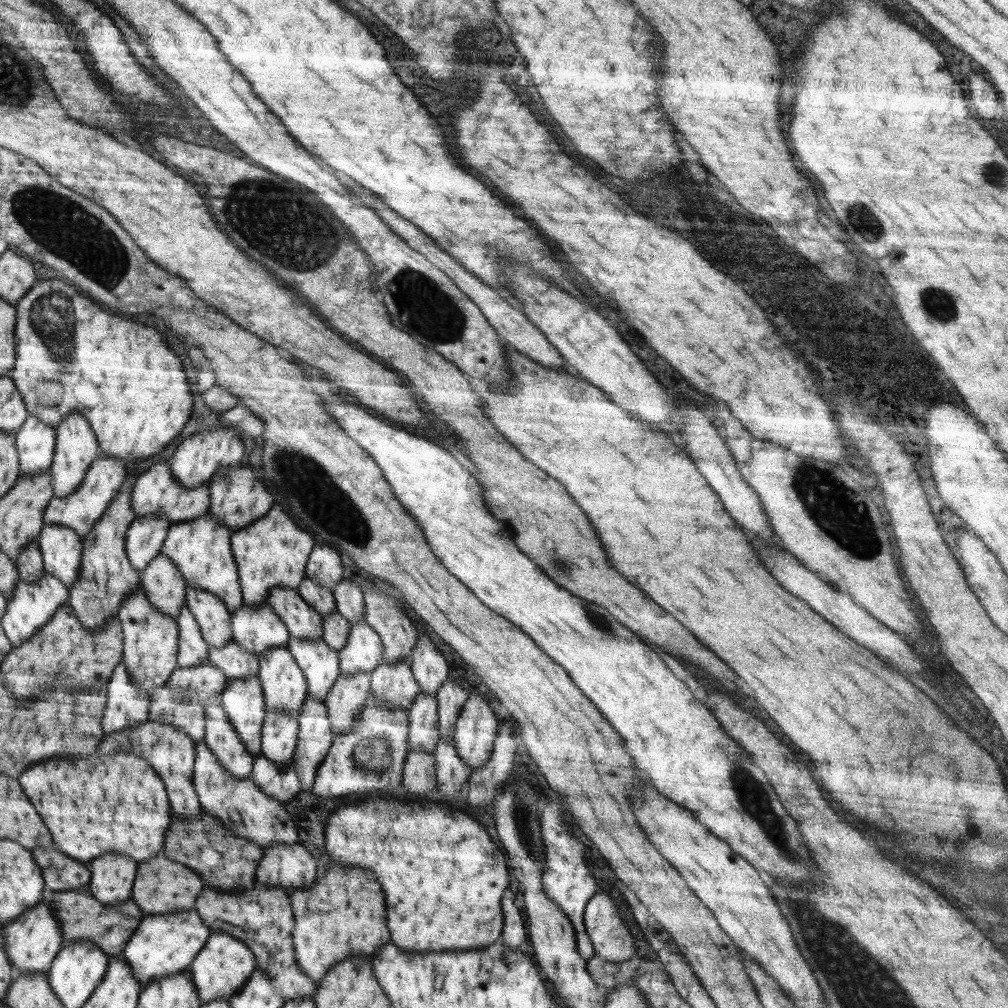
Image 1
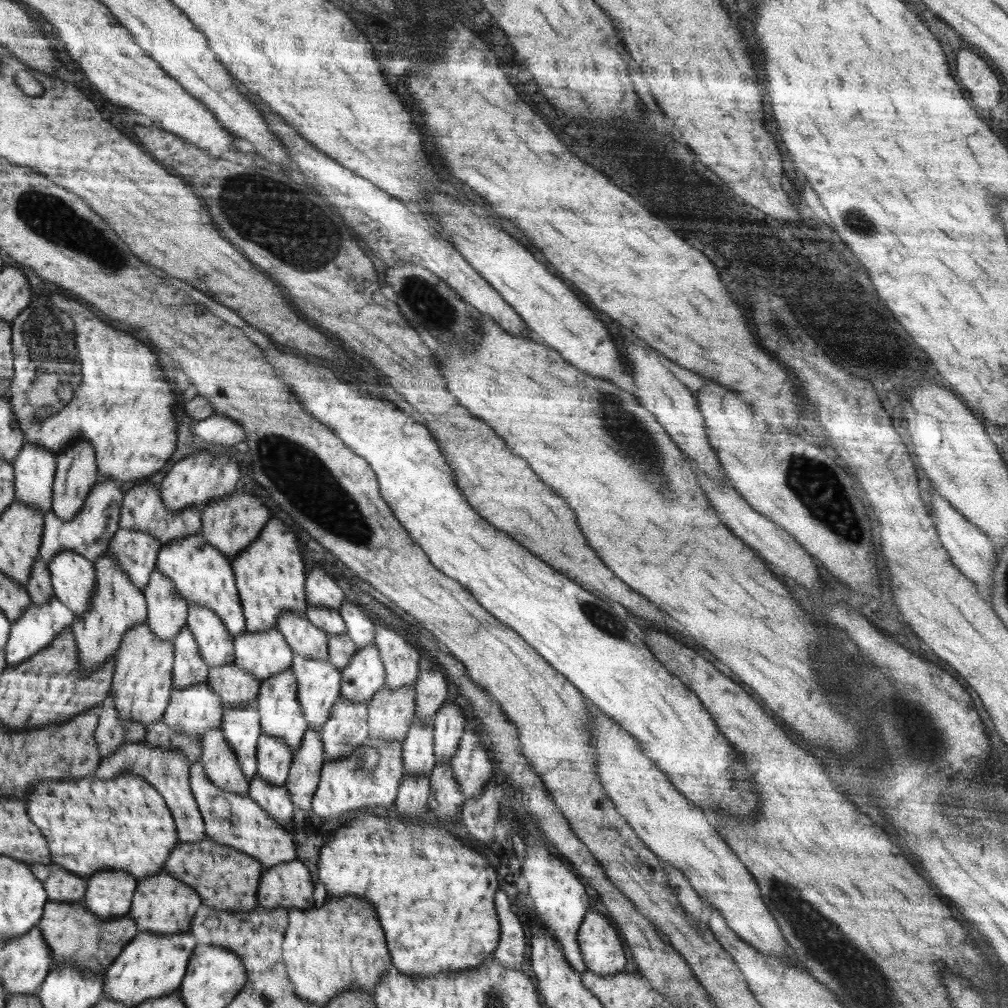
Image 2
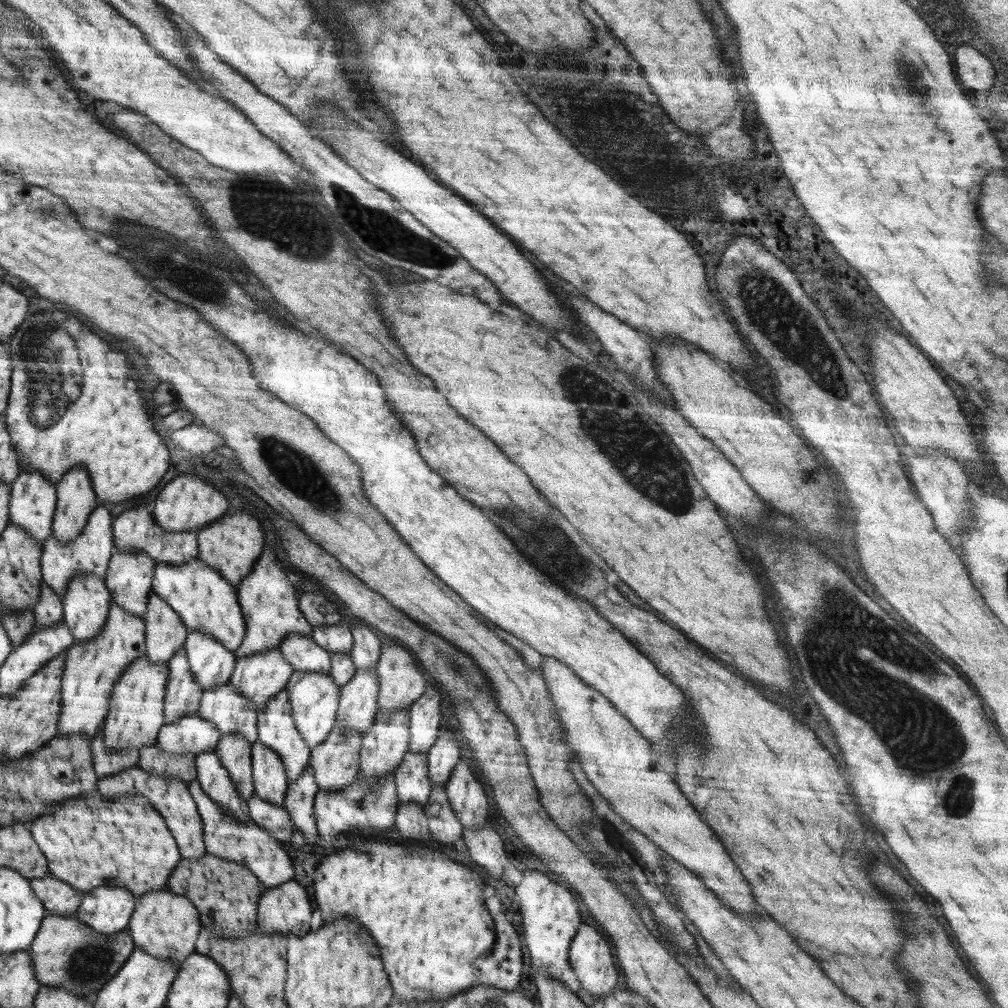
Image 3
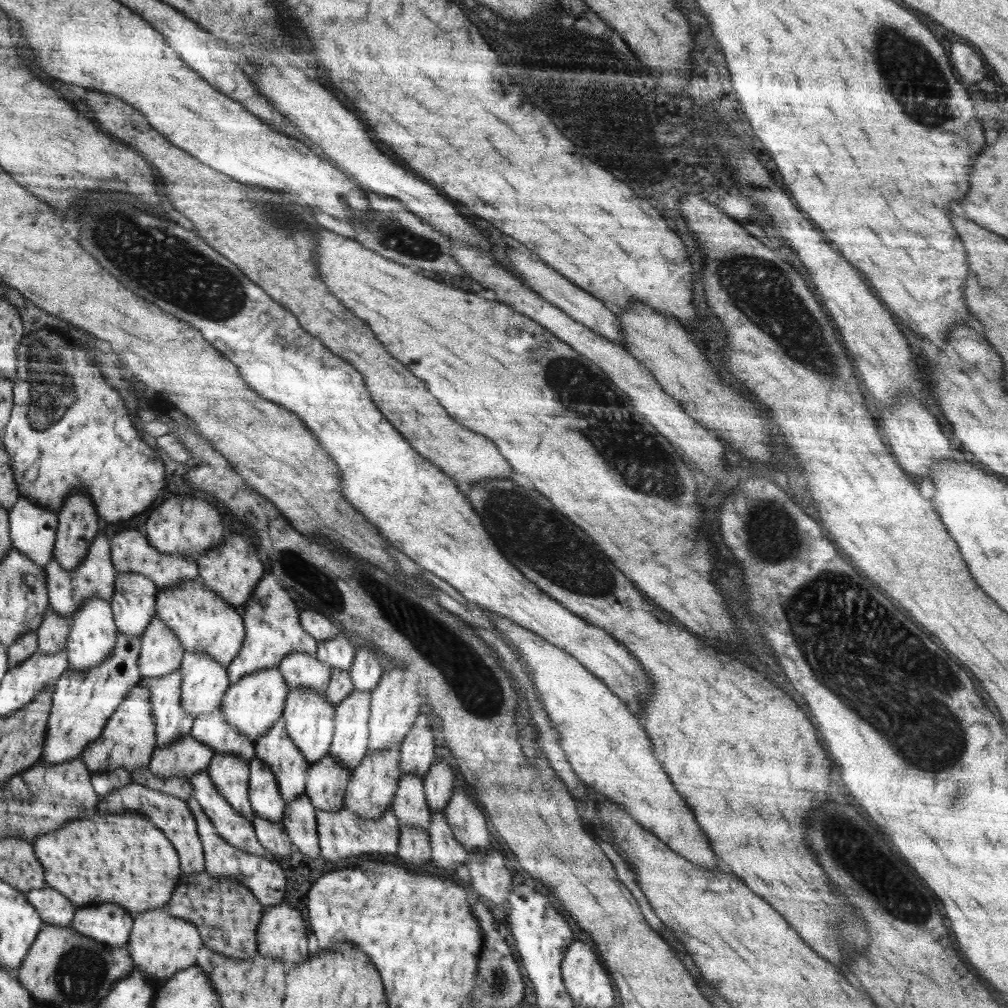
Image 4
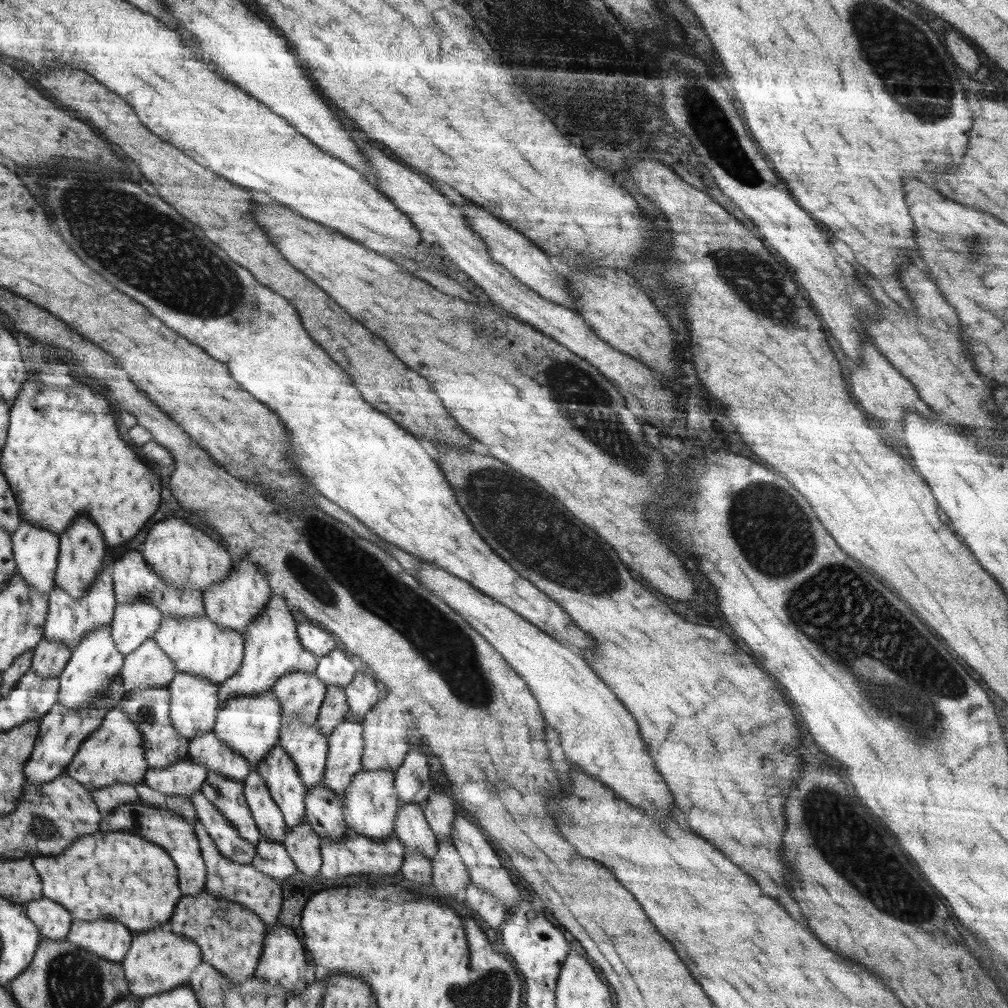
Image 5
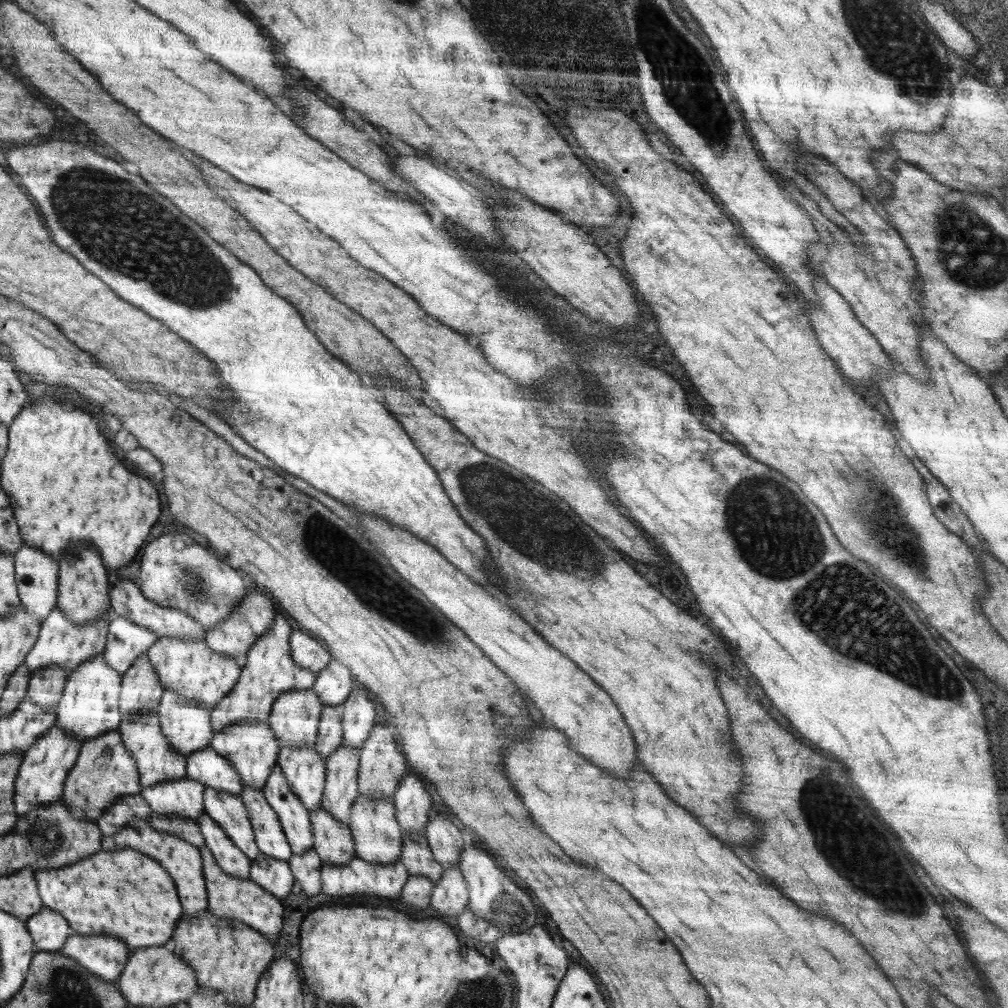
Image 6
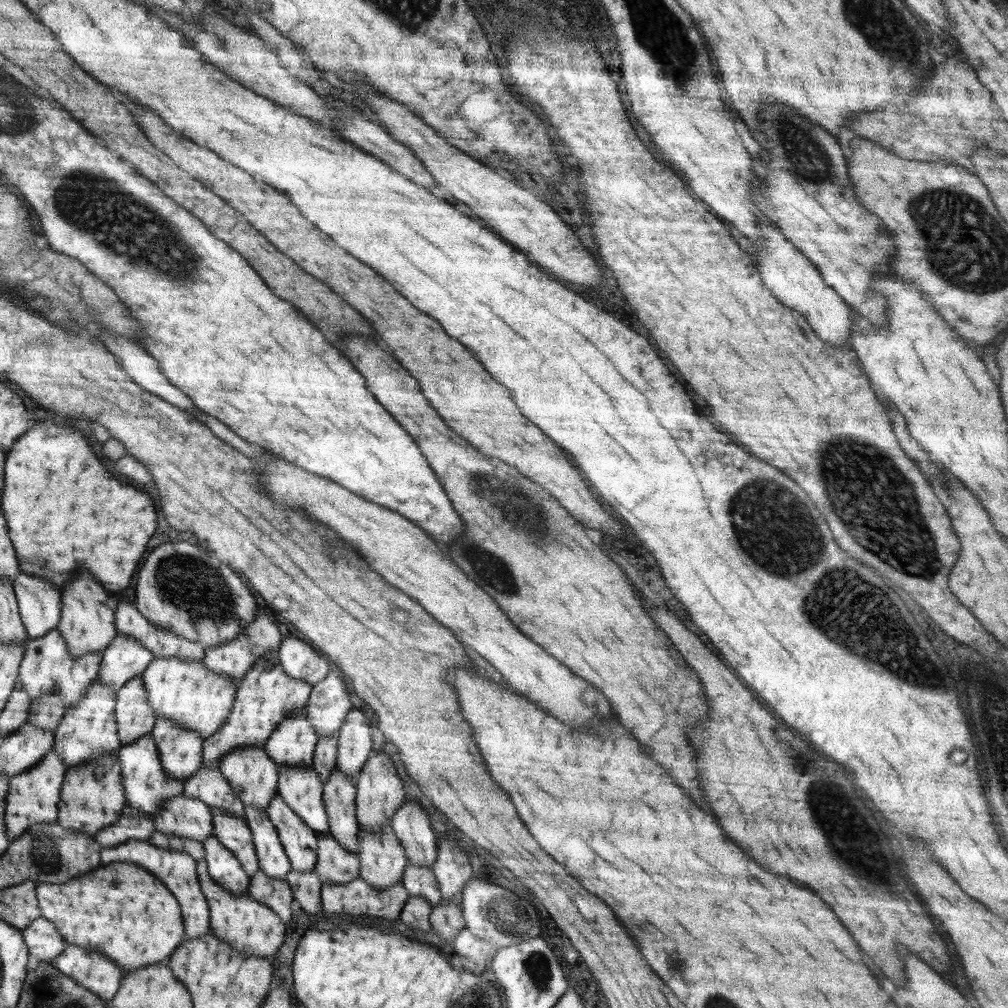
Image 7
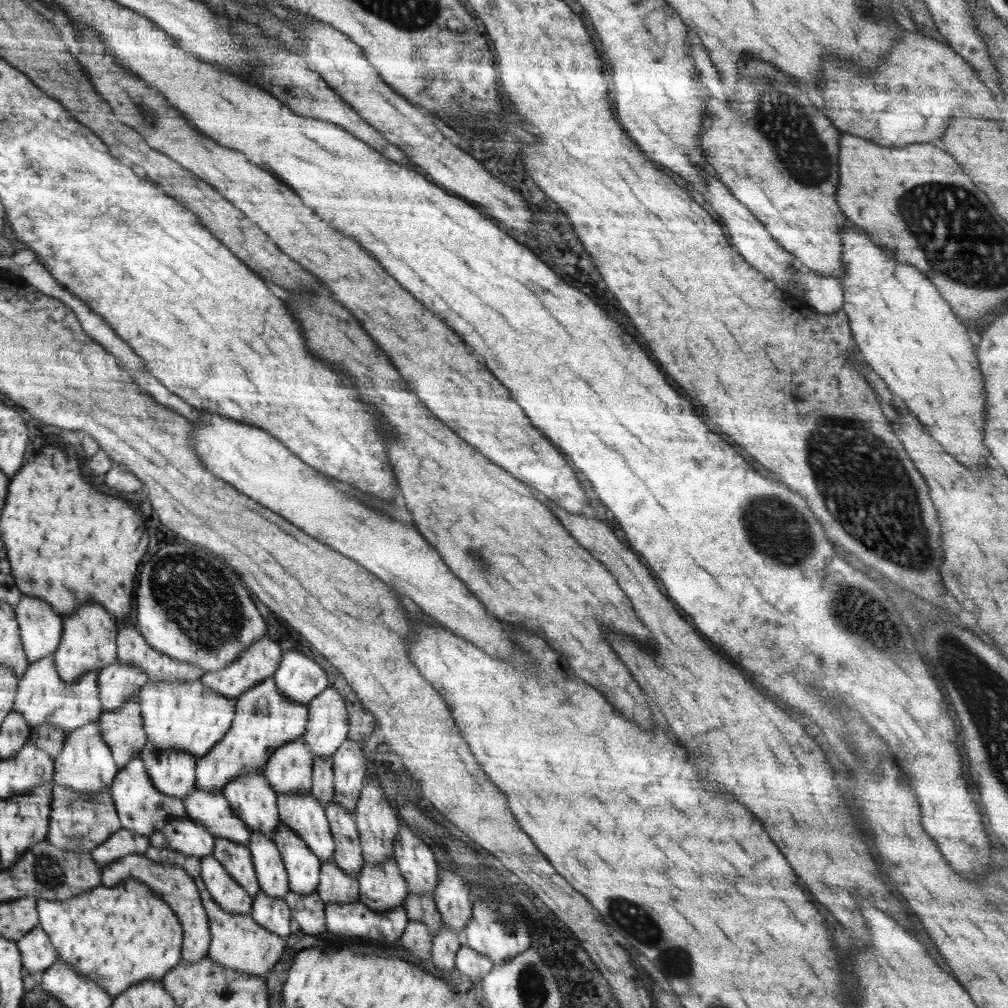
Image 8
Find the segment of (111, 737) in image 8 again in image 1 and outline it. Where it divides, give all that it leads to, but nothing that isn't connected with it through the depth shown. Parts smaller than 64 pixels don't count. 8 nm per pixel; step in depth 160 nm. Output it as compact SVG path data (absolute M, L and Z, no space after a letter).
M158 553L141 574L141 585L154 608L176 620L187 602L187 583L177 564Z

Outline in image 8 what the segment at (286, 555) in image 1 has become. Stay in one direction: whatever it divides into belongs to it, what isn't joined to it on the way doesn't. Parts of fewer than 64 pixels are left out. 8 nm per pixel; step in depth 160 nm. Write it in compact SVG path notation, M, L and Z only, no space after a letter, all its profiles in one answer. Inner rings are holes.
M269 676L262 683L255 684L251 690L239 696L235 722L231 724L228 736L223 736L224 742L220 740L220 744L216 743L216 748L208 756L198 758L196 789L221 792L226 784L237 776L262 773L276 748L306 734L309 714L310 710L306 705L280 694L274 676ZM262 698L268 702L268 705L262 708L265 714L256 714L258 712L256 702Z

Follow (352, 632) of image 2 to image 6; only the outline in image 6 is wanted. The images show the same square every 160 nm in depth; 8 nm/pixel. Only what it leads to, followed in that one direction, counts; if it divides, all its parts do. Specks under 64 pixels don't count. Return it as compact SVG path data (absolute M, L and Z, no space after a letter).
M361 687L353 688L341 706L343 742L359 750L377 718L374 702L368 698L368 690Z

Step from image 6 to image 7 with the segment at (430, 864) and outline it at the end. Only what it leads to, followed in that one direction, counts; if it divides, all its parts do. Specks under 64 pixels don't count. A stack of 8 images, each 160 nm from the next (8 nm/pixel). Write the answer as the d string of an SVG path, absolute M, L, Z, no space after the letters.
M408 864L402 883L410 897L421 896L432 907L436 906L443 899L438 882L436 882L436 878L430 867L419 867Z

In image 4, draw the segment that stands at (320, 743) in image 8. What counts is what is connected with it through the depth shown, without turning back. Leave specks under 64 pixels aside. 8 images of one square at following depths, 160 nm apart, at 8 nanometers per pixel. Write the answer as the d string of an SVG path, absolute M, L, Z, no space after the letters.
M340 635L335 636L334 639L317 643L316 658L324 661L334 670L339 668L348 671L352 666L356 651L350 639L345 635Z

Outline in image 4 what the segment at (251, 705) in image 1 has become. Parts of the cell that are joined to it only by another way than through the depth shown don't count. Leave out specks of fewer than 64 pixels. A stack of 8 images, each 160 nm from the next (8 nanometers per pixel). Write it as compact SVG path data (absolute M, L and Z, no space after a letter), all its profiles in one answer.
M214 753L207 771L232 808L252 823L256 816L248 796L248 763L232 753Z

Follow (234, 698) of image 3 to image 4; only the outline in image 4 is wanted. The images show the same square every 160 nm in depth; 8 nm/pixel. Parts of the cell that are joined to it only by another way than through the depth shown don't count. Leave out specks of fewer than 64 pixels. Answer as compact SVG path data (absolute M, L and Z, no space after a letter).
M222 706L193 718L191 735L206 743L215 753L232 753L247 763L255 758L255 745L225 717Z

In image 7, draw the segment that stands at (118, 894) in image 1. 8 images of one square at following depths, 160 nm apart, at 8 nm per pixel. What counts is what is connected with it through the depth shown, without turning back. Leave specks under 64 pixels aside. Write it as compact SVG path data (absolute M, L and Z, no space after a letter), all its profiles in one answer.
M66 946L63 955L52 960L55 967L66 976L87 988L111 1006L116 991L126 976L123 968L106 955L84 950L80 946Z

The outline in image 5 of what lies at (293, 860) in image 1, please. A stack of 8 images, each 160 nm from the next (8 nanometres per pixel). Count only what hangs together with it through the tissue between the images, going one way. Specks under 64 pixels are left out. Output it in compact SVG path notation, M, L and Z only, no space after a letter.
M278 923L278 928L274 927L267 933L266 939L264 960L259 960L254 976L276 981L286 992L302 992L306 986L306 958L295 930Z

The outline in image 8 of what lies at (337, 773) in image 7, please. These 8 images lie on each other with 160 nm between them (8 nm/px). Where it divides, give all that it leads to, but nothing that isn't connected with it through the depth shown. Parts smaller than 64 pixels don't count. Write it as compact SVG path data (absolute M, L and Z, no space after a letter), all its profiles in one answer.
M330 802L325 808L328 826L336 844L333 859L342 872L358 878L365 863L354 814L346 812L340 803Z

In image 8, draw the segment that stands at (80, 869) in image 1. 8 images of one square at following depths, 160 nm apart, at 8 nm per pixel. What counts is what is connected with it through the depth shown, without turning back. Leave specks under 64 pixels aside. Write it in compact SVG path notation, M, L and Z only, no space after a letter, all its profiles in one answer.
M39 926L27 932L22 939L18 939L16 944L28 973L35 973L38 970L46 971L59 961L59 954L52 946L47 932Z

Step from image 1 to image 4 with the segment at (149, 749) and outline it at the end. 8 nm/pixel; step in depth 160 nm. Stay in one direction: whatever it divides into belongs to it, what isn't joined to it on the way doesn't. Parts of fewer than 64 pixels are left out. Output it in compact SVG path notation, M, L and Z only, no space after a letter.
M130 782L126 786L111 790L105 797L99 799L100 812L126 812L126 810L136 810L136 812L144 812L144 816L152 816L152 820L156 820L156 826L168 836L168 842L176 844L176 852L180 848L180 864L182 864L182 872L186 876L190 874L198 874L205 871L205 858L203 847L199 838L198 825L192 816L189 804L180 797L151 789L146 785Z

